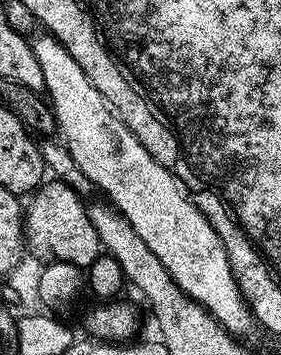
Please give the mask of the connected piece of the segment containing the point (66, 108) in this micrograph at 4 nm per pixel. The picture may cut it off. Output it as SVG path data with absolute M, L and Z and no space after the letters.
M42 33L30 39L31 51L33 56L37 56L37 64L41 64L43 90L55 114L58 137L72 154L78 167L92 181L94 189L99 192L104 190L107 193L106 201L114 206L125 220L129 220L129 224L133 224L133 232L137 232L137 236L145 240L149 252L153 252L153 256L157 256L157 260L165 264L165 272L169 272L169 276L180 286L181 292L209 311L231 335L243 336L241 334L256 329L255 315L251 313L246 298L239 290L239 279L231 271L225 244L217 236L214 221L210 217L206 218L195 207L196 199L180 181L179 175L169 173L146 150L141 140L137 140L135 133L119 119L118 114L105 100L105 96L97 92L89 76L85 76L81 64L77 64L77 60L69 56L69 52L57 41L54 34Z

